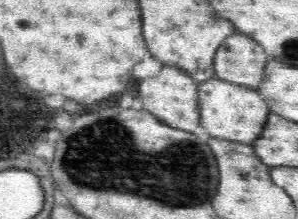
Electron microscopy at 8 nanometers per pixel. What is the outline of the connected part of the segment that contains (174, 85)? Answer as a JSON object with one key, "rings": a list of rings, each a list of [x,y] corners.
{"rings":[[[162,65],[161,73],[157,77],[147,77],[139,81],[139,97],[145,97],[143,105],[157,120],[164,124],[170,124],[174,128],[182,128],[183,131],[200,134],[200,117],[197,94],[197,81],[186,71],[172,65]]]}

